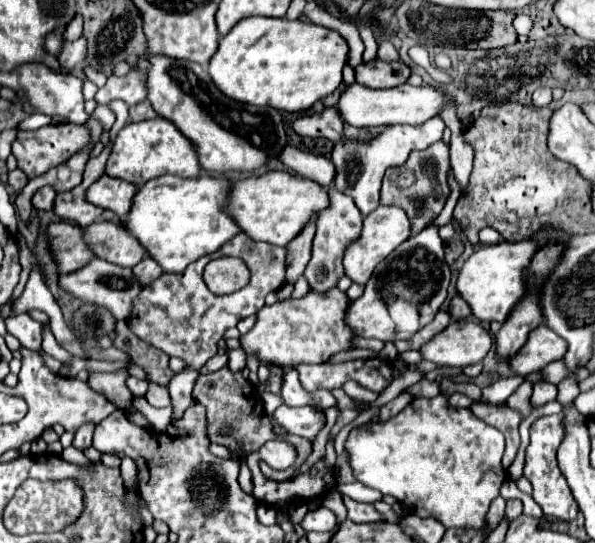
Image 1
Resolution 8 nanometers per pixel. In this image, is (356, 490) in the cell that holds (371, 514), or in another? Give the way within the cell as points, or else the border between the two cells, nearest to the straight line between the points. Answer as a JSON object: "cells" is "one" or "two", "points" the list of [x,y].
{"cells":"two","points":[[343,495],[349,496],[349,498],[352,498],[357,502],[373,504]]}

